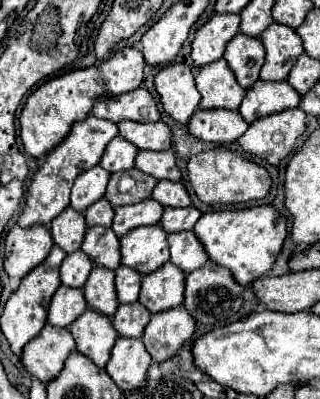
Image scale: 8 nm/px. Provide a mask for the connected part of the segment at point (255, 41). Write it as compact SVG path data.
M235 34L225 50L225 60L233 70L241 88L249 90L259 80L259 70L263 64L265 48L259 38L251 38L245 34Z

